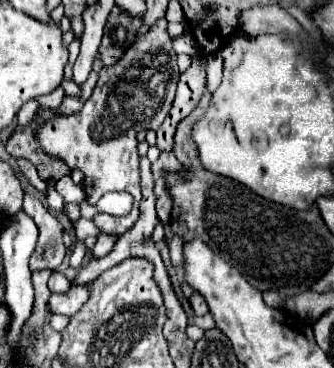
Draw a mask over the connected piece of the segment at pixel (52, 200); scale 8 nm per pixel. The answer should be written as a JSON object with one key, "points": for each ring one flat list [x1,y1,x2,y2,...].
{"points":[[47,182,46,202,50,208,63,212,65,202,61,199,61,195,55,190,55,182]]}

